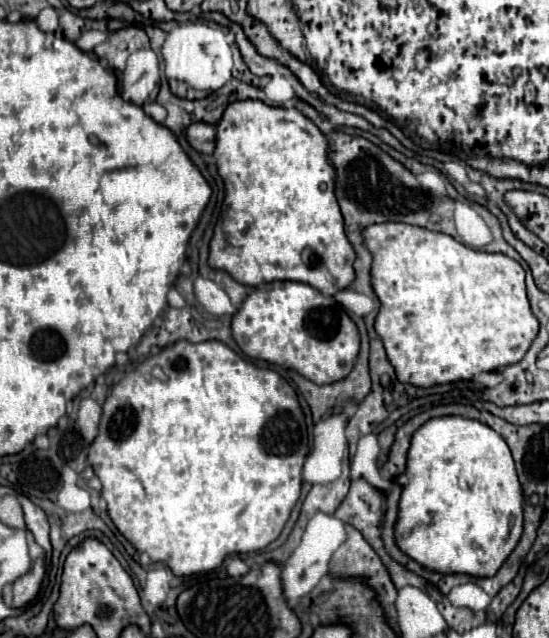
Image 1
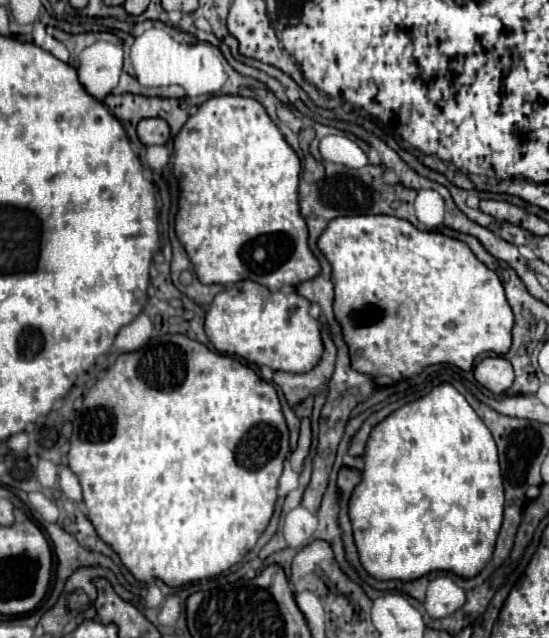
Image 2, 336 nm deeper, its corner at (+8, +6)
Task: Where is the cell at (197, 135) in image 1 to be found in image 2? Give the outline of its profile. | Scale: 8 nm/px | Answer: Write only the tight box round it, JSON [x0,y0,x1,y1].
[137,118,171,146]

